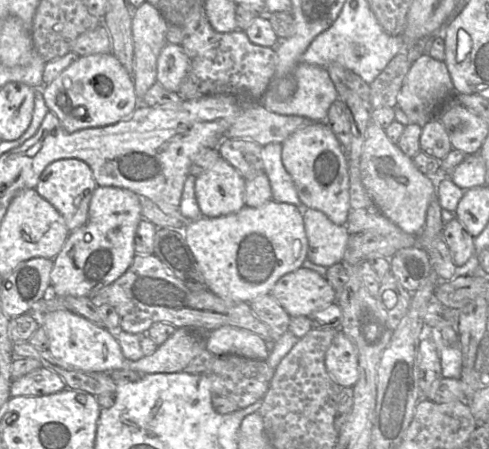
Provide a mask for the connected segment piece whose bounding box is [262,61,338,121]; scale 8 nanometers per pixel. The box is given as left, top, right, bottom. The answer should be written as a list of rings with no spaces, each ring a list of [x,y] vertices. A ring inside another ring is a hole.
[[[300,61],[294,69],[294,78],[296,90],[287,99],[281,99],[269,83],[262,97],[264,108],[275,114],[326,121],[330,105],[338,98],[326,67]]]

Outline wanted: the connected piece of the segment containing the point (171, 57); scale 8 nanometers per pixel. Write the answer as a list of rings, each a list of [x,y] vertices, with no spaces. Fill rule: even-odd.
[[[166,43],[157,59],[156,81],[166,90],[178,92],[189,71],[189,58],[181,44]]]

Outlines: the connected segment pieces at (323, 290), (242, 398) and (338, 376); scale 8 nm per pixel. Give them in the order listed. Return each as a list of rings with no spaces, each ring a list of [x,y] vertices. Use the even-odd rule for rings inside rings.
[[[304,267],[280,277],[270,294],[291,318],[308,317],[336,301],[325,277]]]
[[[222,355],[215,356],[211,366],[202,375],[209,381],[213,396],[229,398],[238,409],[244,409],[263,399],[269,389],[273,371],[266,361]]]
[[[338,331],[325,354],[325,366],[333,381],[342,387],[352,388],[359,377],[358,356],[349,338]]]

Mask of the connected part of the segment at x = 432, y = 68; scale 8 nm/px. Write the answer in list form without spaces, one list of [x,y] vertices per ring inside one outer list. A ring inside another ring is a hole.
[[[424,53],[412,62],[397,95],[397,107],[405,113],[410,123],[423,127],[428,121],[437,119],[439,108],[452,100],[454,95],[454,86],[444,61]]]

